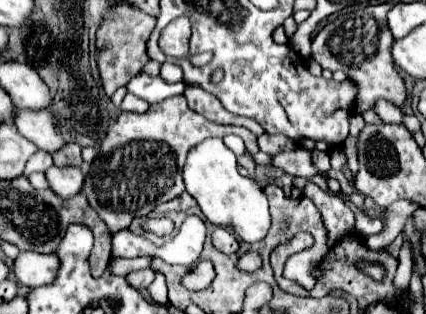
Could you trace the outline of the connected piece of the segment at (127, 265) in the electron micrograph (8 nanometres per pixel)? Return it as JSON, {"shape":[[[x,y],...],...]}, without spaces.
{"shape":[[[142,256],[132,259],[115,259],[111,264],[111,272],[114,275],[127,276],[132,271],[147,268],[150,265],[151,259],[151,256]]]}

